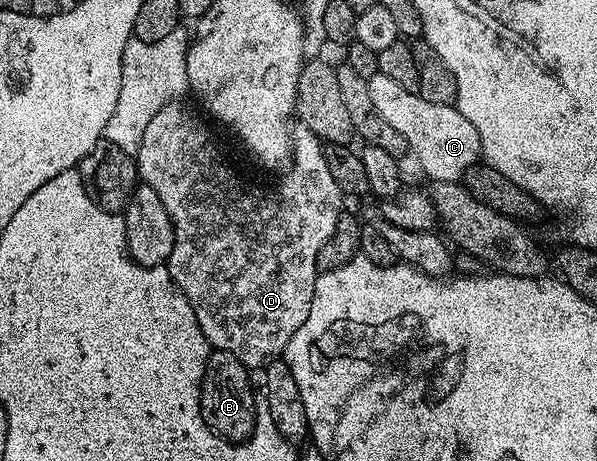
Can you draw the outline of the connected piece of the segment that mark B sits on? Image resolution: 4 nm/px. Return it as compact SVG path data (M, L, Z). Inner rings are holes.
M220 349L208 352L207 370L199 388L199 410L208 429L227 441L248 441L255 430L257 393L251 390L251 377L247 373L250 373L248 366L243 365L237 355L229 355L229 351Z

